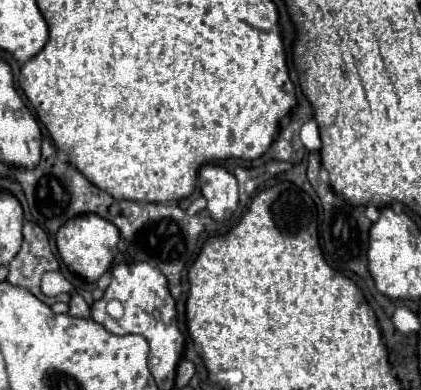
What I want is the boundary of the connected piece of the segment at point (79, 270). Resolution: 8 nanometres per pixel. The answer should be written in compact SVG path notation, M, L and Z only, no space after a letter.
M98 214L76 216L68 222L64 222L64 226L60 226L60 230L56 232L56 248L58 248L64 264L72 272L86 278L88 282L96 282L104 272L110 270L112 260L118 252L118 248L116 248L118 240L120 240L120 230Z

